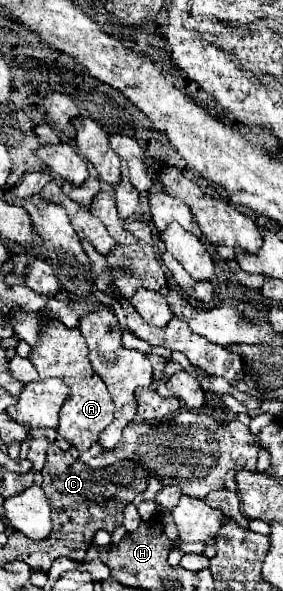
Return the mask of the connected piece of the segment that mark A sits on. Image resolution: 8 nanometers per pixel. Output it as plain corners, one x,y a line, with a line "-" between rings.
48,320
48,324
38,334
38,344
32,348
28,360
38,370
40,380
60,378
70,386
72,396
66,400
66,404
60,410
60,428
58,428
58,432
72,446
76,446
80,452
88,450
94,442
98,442
100,432
112,422
114,404
112,404
110,392
106,390
104,380
94,372
94,368
88,360
88,348
86,348
84,336
78,330
78,326
68,328
60,320

